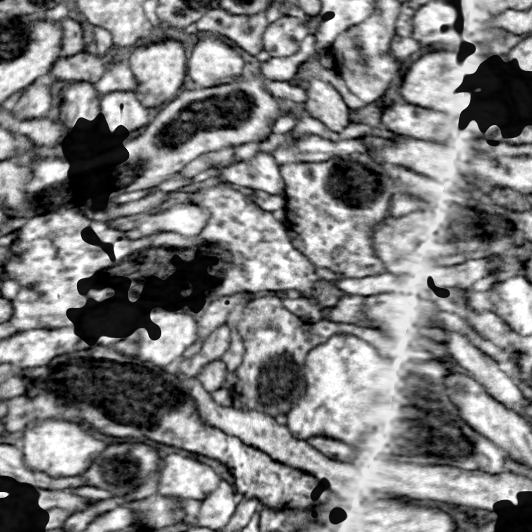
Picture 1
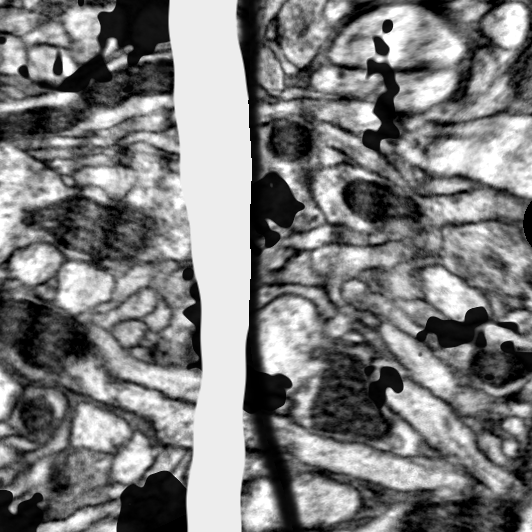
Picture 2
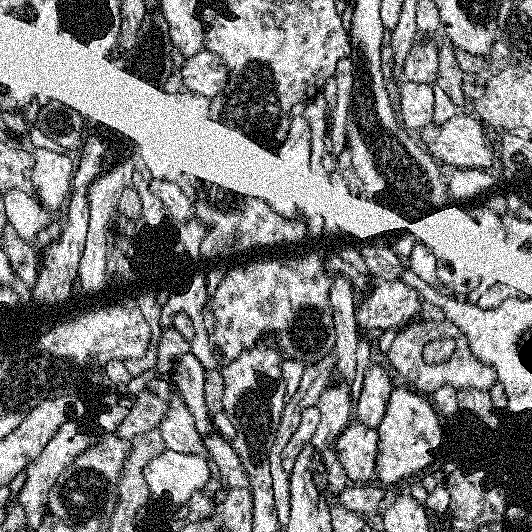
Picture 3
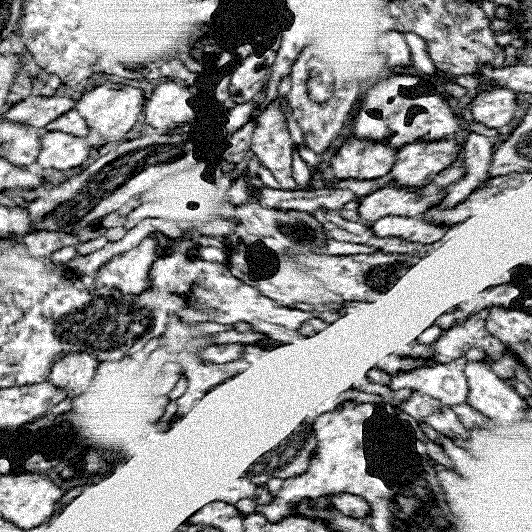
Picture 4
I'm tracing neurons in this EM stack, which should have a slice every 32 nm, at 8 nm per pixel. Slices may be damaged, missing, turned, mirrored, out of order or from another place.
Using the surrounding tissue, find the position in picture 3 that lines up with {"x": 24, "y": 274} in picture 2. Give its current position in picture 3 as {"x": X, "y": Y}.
{"x": 190, "y": 64}

